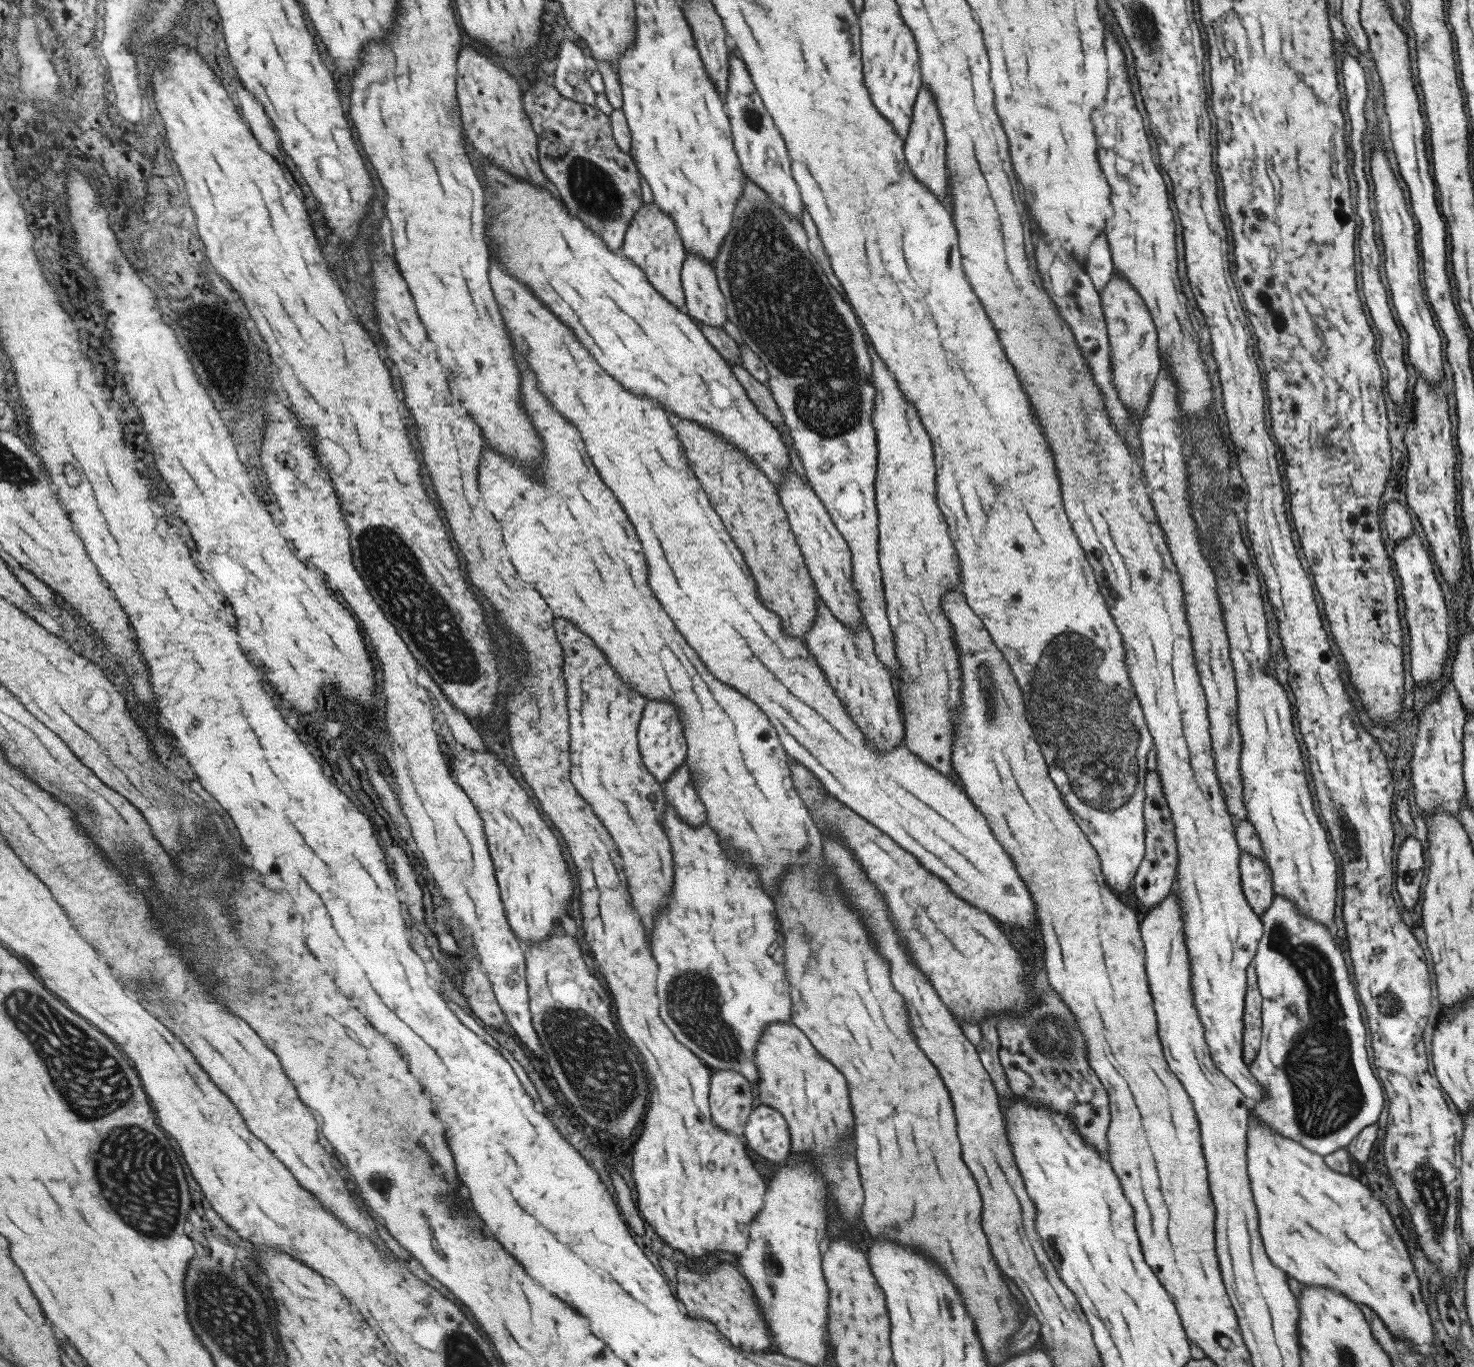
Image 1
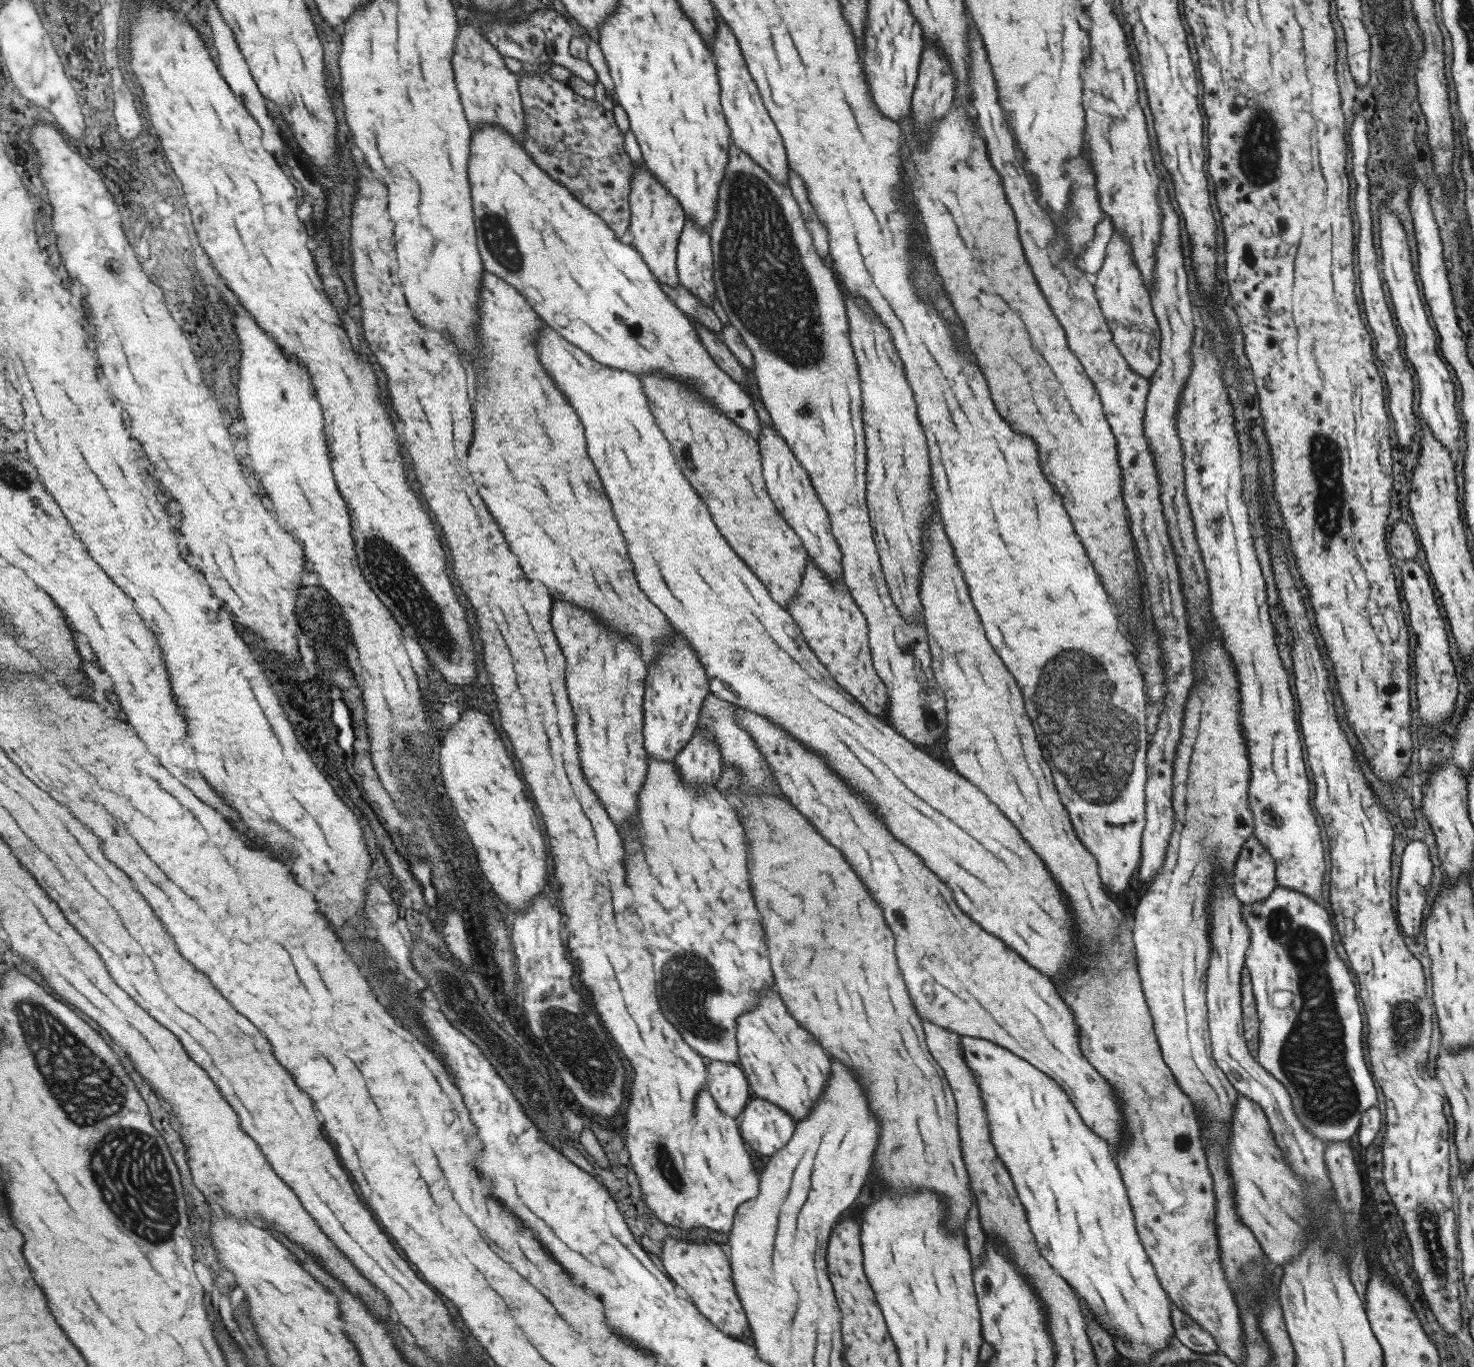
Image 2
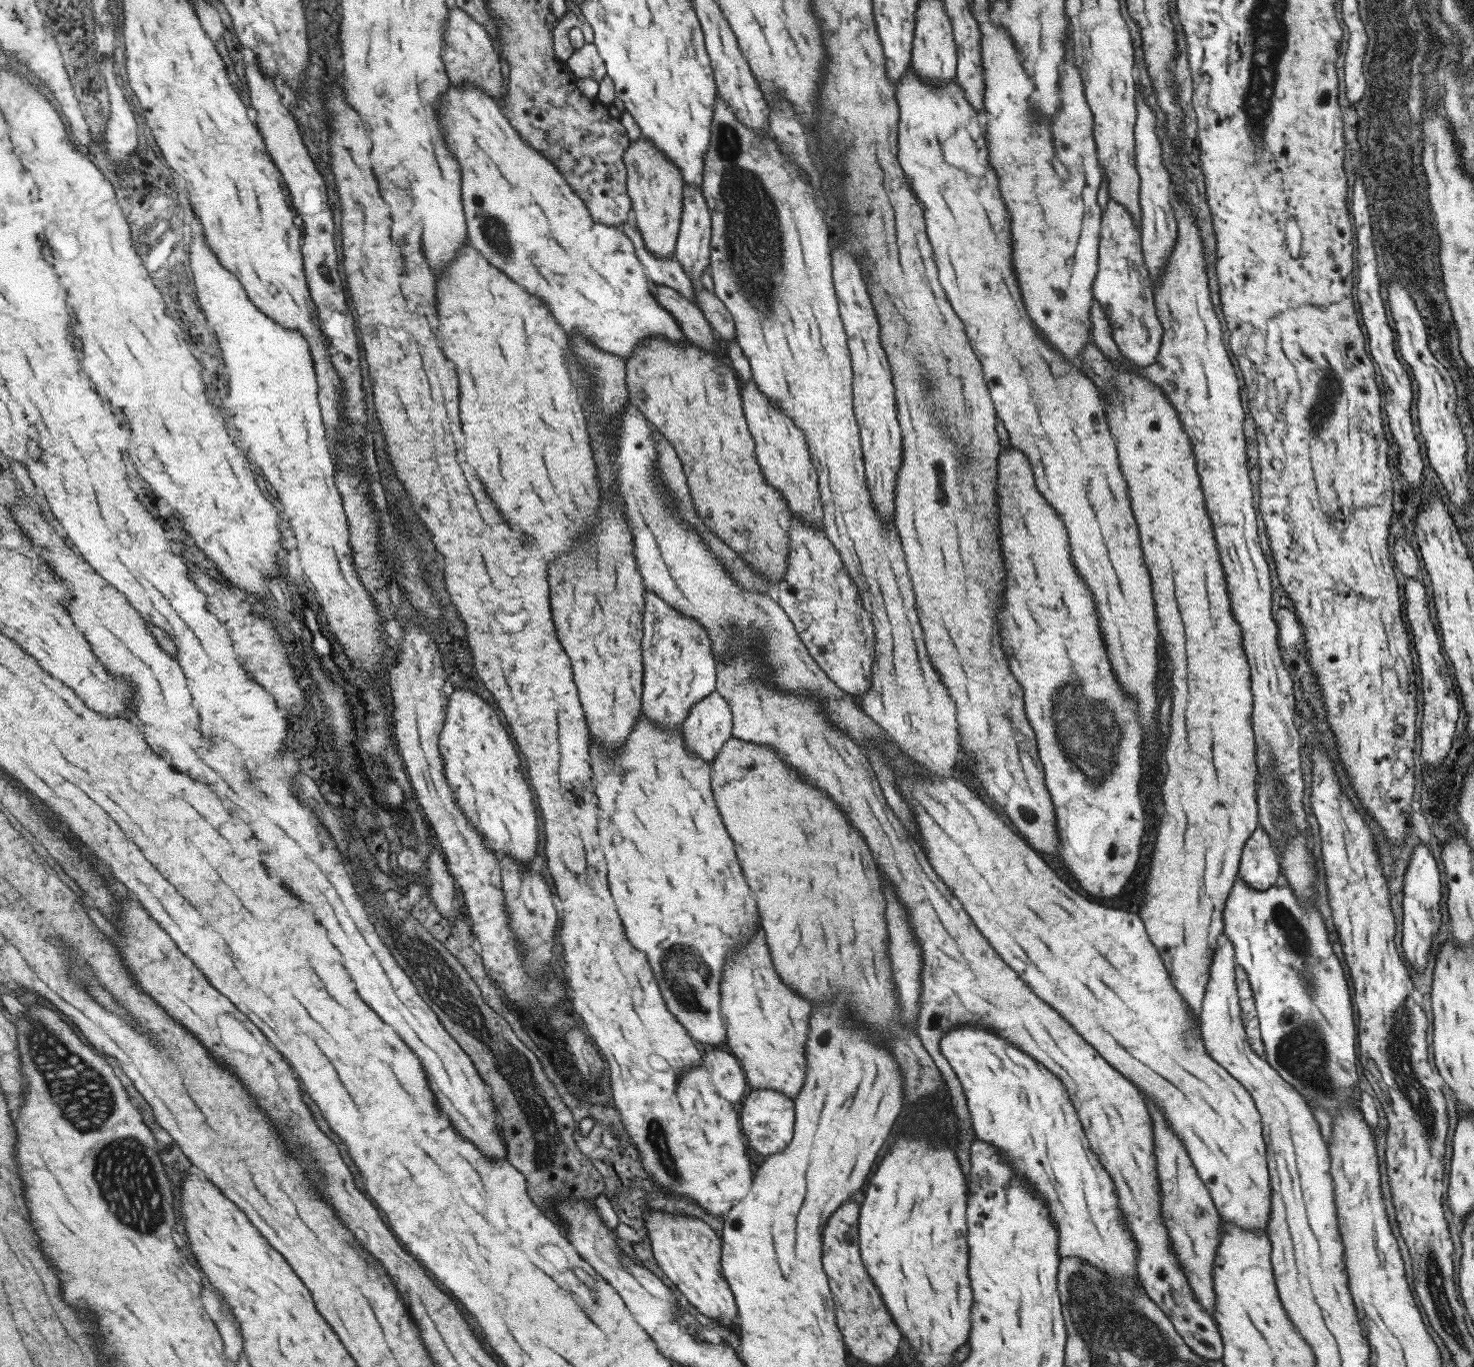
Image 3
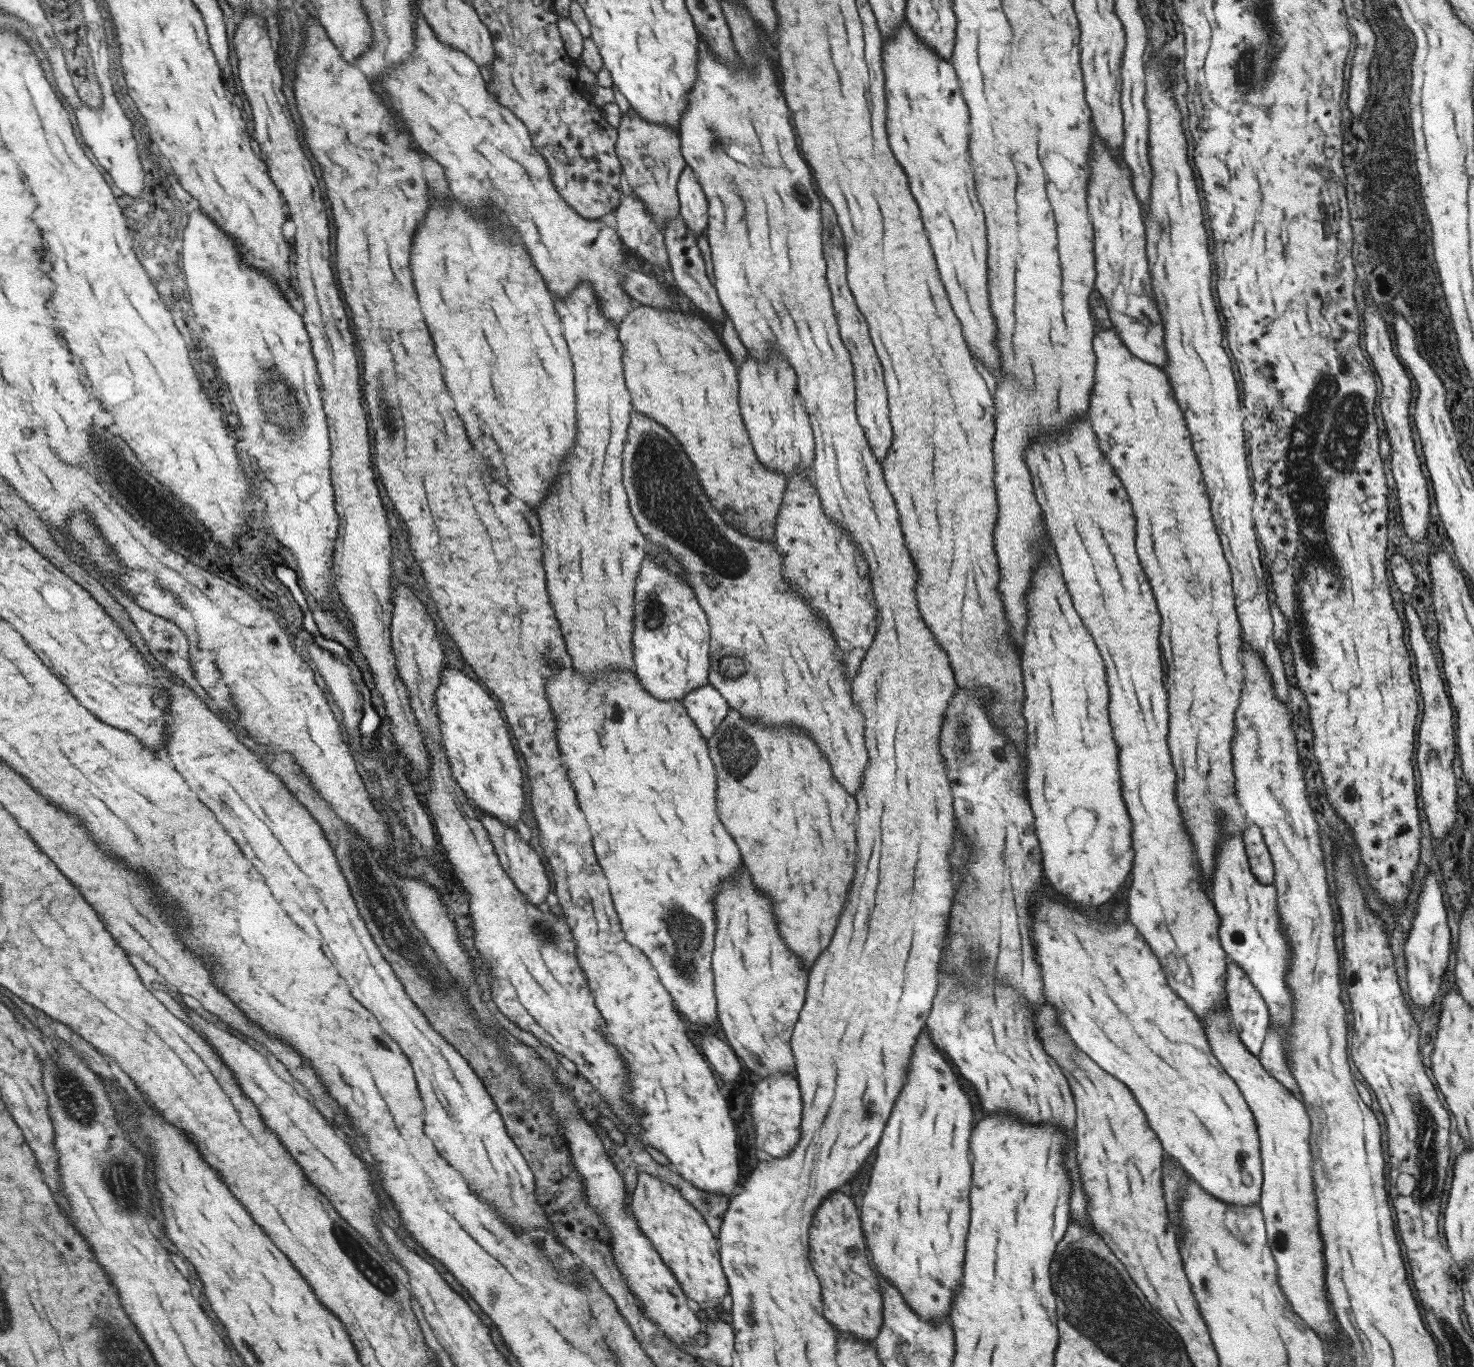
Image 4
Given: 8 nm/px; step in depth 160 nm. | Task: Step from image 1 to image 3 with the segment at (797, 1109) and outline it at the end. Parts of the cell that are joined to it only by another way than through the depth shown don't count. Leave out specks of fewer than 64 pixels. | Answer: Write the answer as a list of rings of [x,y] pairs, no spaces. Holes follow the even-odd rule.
[[[757,929],[740,949],[729,951],[724,960],[718,1005],[726,1032],[725,1048],[738,1060],[751,1087],[776,1090],[794,1100],[805,1078],[804,1042],[811,1004],[777,976],[765,942],[764,932]]]

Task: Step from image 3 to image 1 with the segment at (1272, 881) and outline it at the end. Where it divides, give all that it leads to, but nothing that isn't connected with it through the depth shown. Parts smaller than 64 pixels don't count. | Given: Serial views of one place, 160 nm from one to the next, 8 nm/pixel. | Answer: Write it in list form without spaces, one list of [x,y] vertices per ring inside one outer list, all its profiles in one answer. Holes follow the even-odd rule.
[[[1245,851],[1239,853],[1238,869],[1243,896],[1251,910],[1259,916],[1272,899],[1272,872],[1268,863]]]

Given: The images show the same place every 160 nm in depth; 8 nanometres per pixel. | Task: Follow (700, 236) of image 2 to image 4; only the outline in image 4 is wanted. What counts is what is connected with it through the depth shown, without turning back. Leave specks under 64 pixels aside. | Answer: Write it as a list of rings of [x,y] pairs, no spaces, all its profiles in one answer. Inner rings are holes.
[[[685,165],[677,180],[679,214],[683,224],[697,238],[707,226],[707,201],[697,183],[694,172]]]

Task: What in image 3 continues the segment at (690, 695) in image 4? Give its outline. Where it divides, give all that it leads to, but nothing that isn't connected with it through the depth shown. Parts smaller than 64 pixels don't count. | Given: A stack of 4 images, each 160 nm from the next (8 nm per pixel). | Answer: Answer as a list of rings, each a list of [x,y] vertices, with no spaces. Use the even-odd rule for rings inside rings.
[[[715,691],[689,707],[681,730],[686,749],[711,764],[731,729],[727,701]]]

